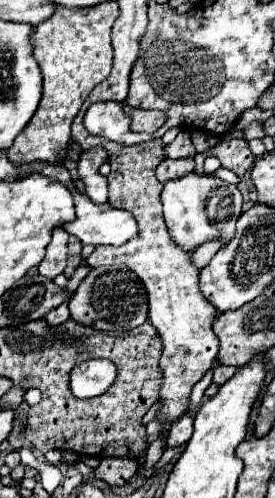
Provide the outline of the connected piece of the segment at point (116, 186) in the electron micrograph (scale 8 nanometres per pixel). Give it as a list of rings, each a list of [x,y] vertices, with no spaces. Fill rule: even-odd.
[[[161,139],[145,141],[139,145],[115,145],[107,141],[103,145],[109,153],[109,205],[121,207],[133,213],[139,233],[135,239],[111,247],[99,245],[87,259],[89,267],[105,267],[111,263],[127,265],[135,271],[147,287],[149,293],[149,323],[157,329],[163,341],[163,355],[161,355],[161,393],[159,401],[163,403],[157,411],[159,421],[163,423],[161,429],[169,433],[171,425],[179,421],[181,415],[189,409],[189,397],[193,385],[203,379],[203,375],[211,369],[217,359],[219,339],[213,333],[213,321],[217,317],[215,307],[203,297],[199,291],[199,269],[191,263],[189,253],[177,247],[167,231],[163,221],[163,205],[161,205],[161,189],[163,183],[157,181],[155,169],[159,161],[167,159],[165,143]]]

